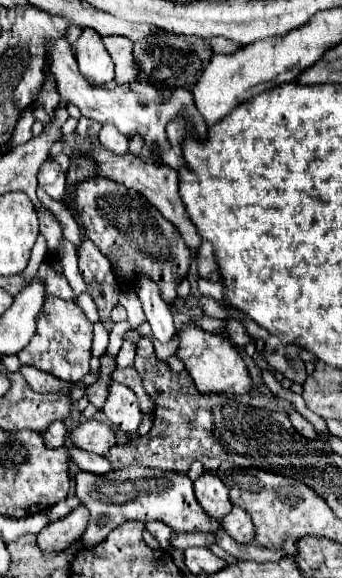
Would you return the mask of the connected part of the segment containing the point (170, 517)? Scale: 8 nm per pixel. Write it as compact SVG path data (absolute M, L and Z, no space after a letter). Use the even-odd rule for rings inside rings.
M130 465L126 469L118 469L114 473L104 473L98 477L96 473L78 471L76 473L76 497L90 511L90 519L86 525L86 533L82 535L82 543L92 547L106 539L106 535L122 525L124 521L162 521L176 533L188 531L208 531L214 533L220 529L218 521L212 521L198 505L194 497L194 487L188 475L182 473L166 473L162 469L146 469L142 465Z

